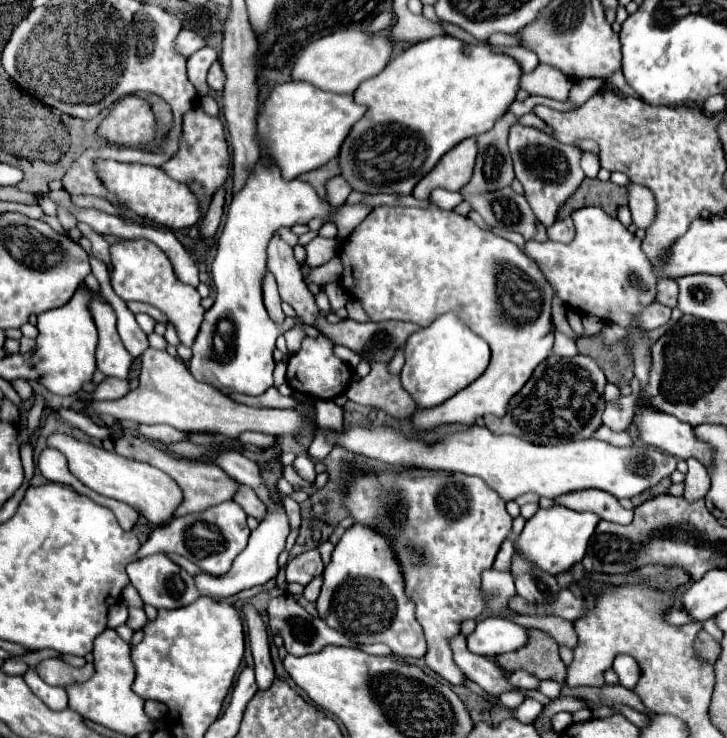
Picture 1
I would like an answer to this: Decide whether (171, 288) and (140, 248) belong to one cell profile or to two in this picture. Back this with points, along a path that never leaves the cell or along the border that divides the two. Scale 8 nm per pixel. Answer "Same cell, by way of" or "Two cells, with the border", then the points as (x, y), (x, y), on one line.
Same cell, by way of (169, 282), (163, 260), (139, 249)

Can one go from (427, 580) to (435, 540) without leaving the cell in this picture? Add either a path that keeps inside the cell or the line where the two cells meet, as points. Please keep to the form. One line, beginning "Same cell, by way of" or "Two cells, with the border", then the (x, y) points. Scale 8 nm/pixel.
Same cell, by way of (433, 560)

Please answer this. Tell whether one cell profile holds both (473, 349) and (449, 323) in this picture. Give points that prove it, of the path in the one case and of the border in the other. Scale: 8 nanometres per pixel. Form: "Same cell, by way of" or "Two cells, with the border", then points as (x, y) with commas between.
Same cell, by way of (473, 348)

